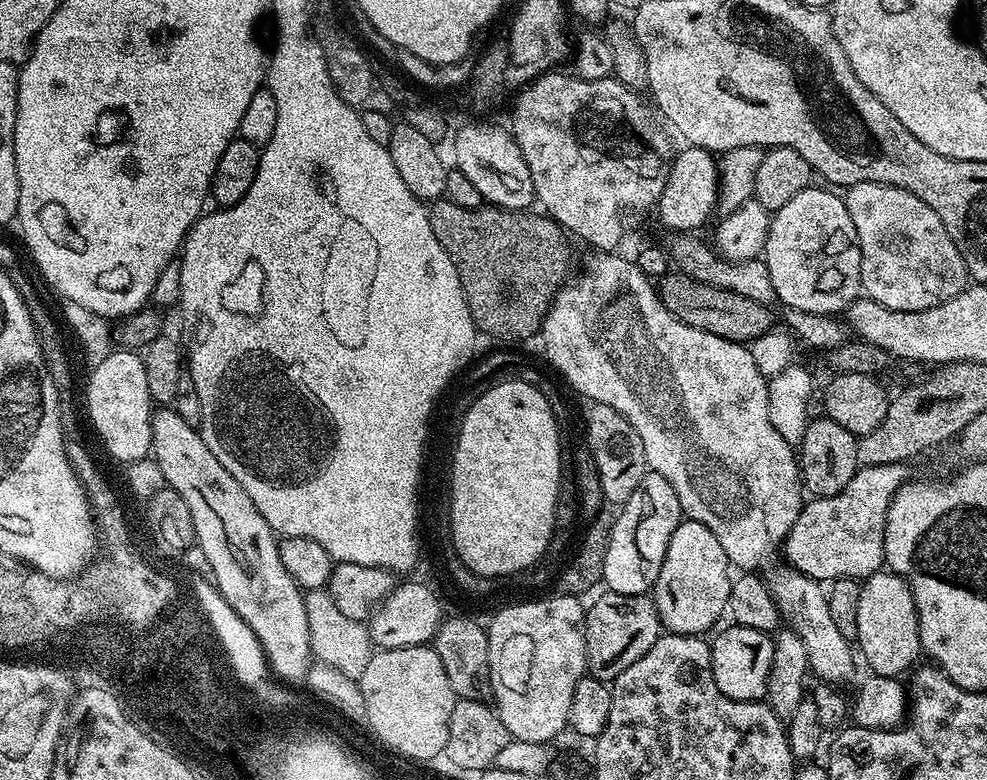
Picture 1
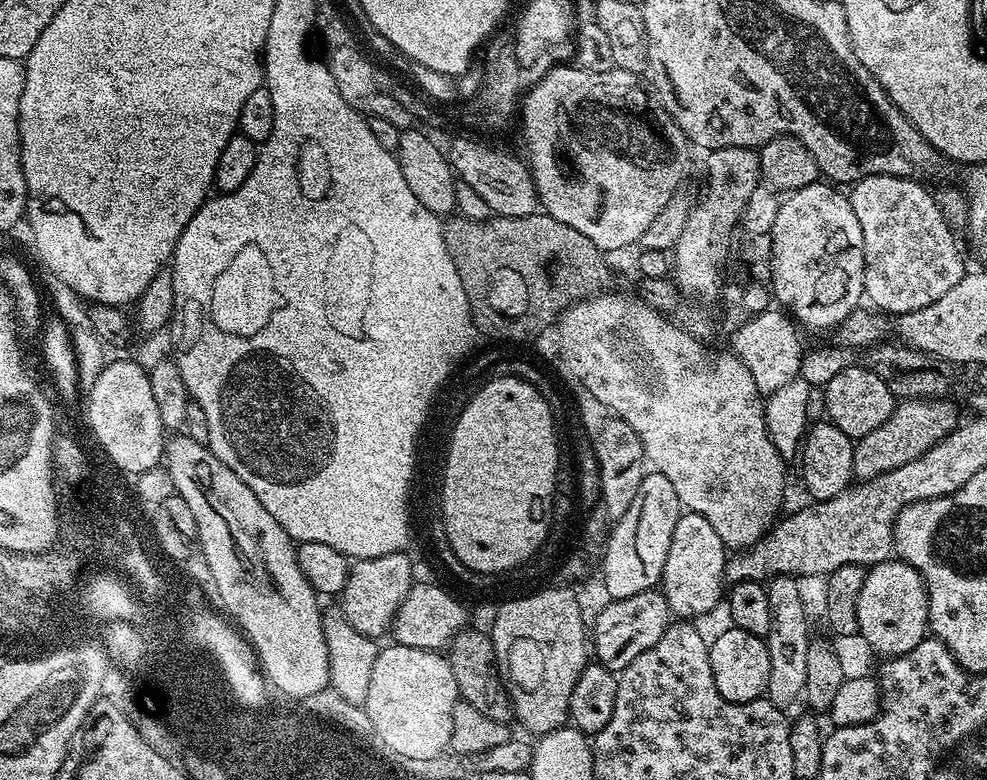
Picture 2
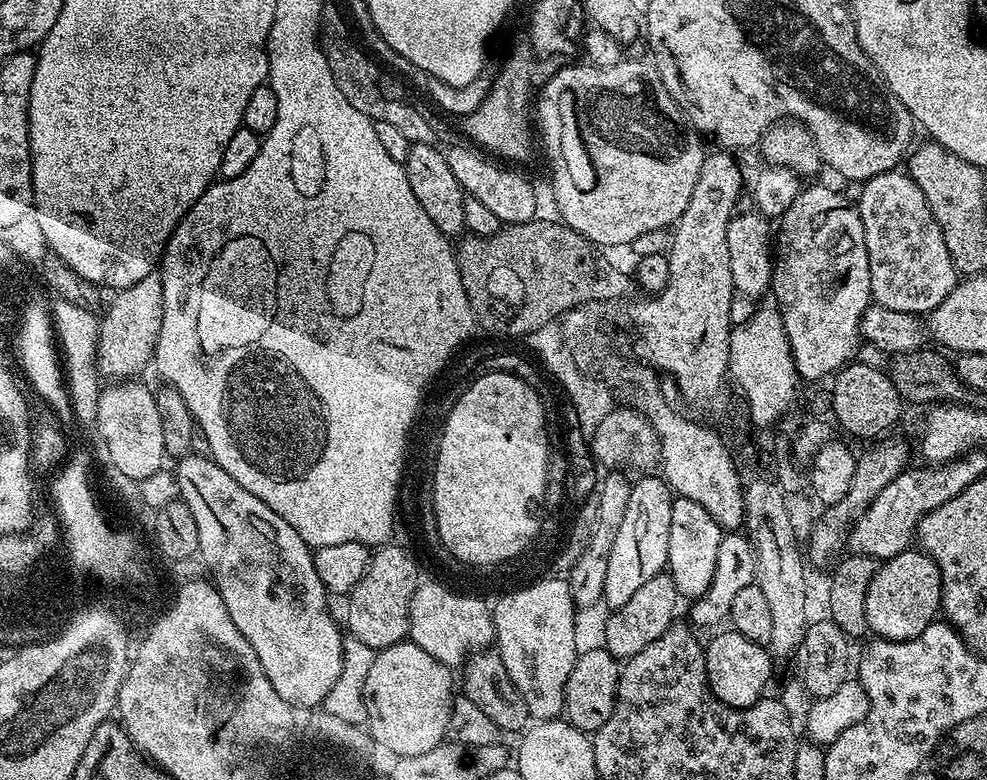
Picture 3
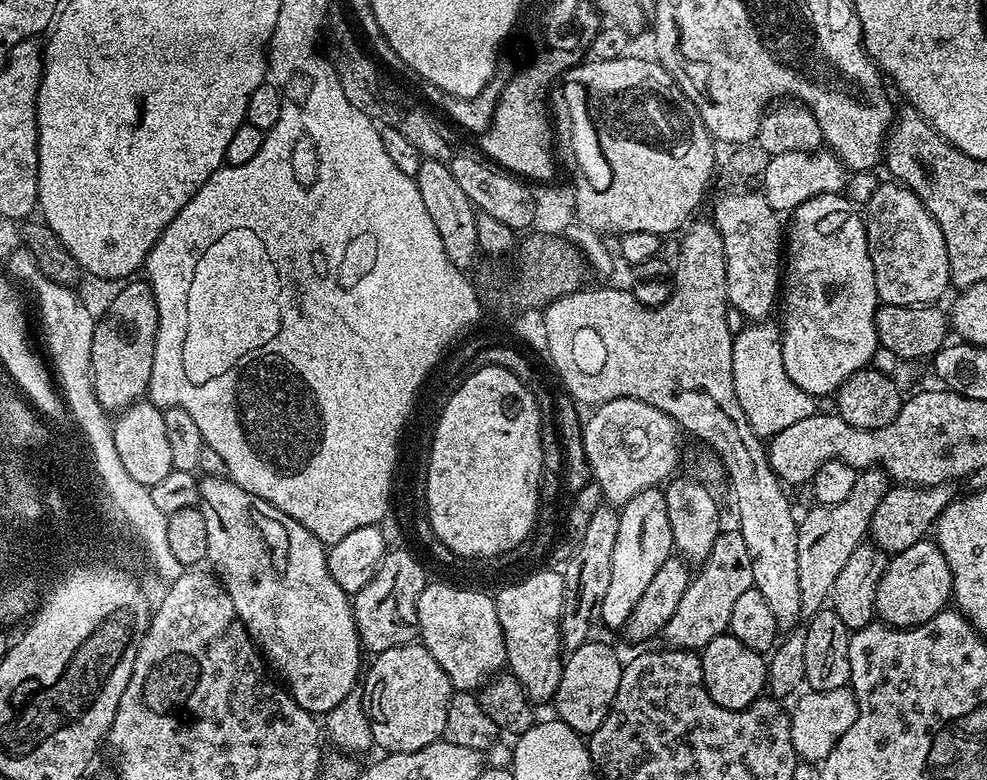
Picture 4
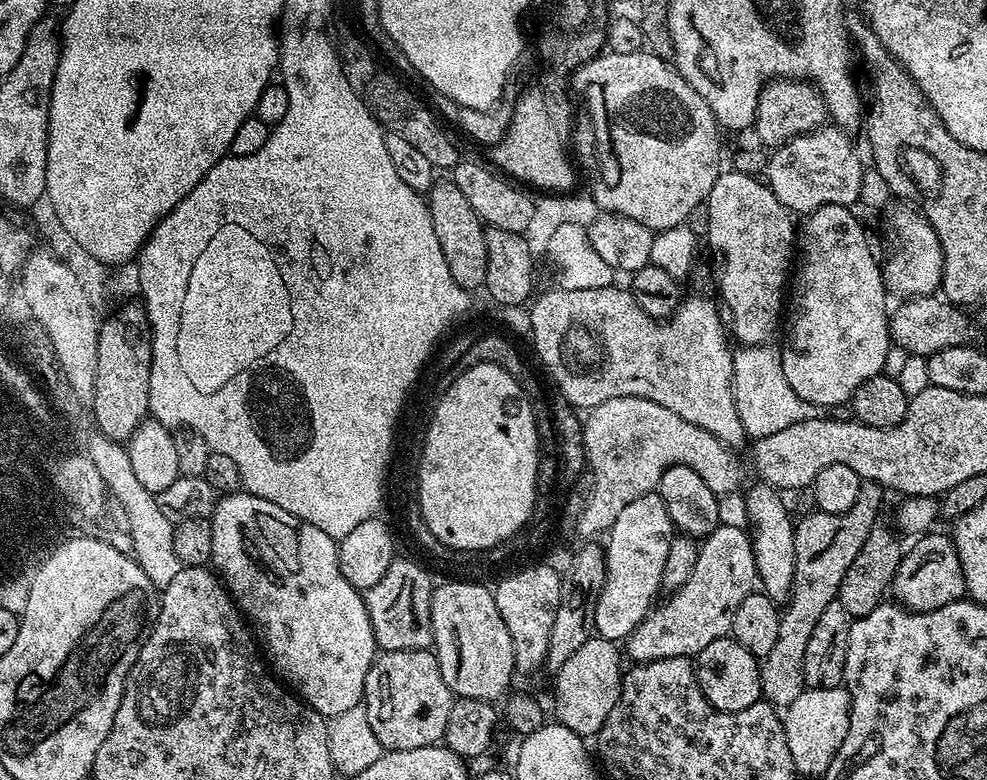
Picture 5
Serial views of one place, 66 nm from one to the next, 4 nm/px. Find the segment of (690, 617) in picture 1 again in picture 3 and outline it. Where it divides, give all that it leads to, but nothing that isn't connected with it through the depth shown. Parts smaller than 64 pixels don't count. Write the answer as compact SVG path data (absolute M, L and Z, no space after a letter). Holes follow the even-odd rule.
M676 496L670 510L670 550L666 571L672 577L677 593L681 597L695 598L706 594L714 578L714 566L718 562L718 546L725 533L720 524L714 522L710 510L694 502L694 498Z

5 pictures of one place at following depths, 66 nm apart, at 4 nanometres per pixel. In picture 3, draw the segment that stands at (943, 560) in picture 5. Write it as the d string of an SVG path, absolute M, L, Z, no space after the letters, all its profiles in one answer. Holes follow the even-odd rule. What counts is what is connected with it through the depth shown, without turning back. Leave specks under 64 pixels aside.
M909 550L883 561L877 567L866 592L868 632L881 640L918 638L918 634L922 634L922 630L926 630L926 626L937 619L941 611L941 596L940 571L923 550Z

